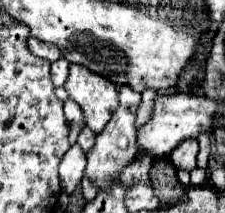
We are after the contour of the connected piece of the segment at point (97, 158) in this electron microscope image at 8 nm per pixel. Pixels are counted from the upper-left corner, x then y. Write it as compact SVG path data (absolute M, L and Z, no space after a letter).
M120 86L120 106L112 114L112 120L108 122L108 126L96 136L98 140L96 140L94 148L86 154L86 158L88 158L86 176L98 190L110 190L110 186L114 186L114 182L120 182L122 170L136 160L138 144L136 144L134 120L136 120L138 104L140 104L140 94L134 92L130 86Z

